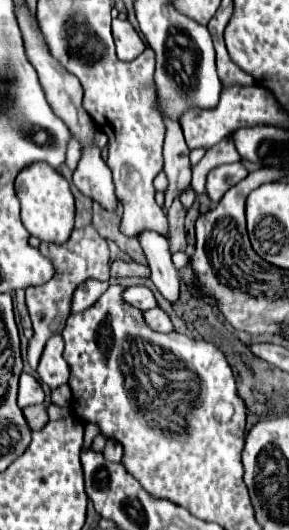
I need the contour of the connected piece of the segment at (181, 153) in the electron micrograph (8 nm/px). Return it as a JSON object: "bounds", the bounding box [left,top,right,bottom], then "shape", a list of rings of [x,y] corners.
{"bounds":[163,117,191,209],"shape":[[[165,117],[167,125],[167,137],[163,147],[163,171],[169,179],[169,187],[165,191],[164,207],[168,209],[171,201],[177,199],[183,191],[187,191],[191,185],[191,163],[189,163],[189,149],[183,139],[183,131],[179,123]]]}

